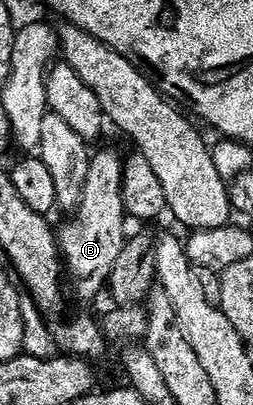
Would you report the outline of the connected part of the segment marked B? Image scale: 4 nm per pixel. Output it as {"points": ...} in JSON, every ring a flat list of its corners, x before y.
{"points":[[114,149,103,153,95,152,90,159,88,179,84,179,84,189,78,200,78,208,73,210,74,222,56,233,58,252,64,262,64,273,68,285,82,301,90,301,98,292,107,288,116,259,123,251,128,238,124,199,122,198,122,180,126,162,123,154]]}

